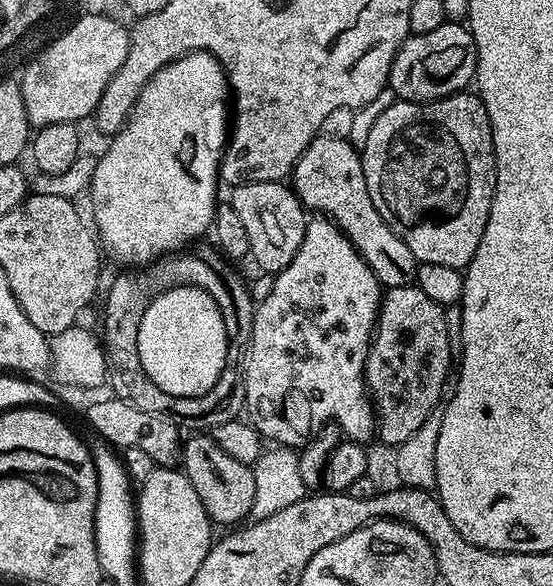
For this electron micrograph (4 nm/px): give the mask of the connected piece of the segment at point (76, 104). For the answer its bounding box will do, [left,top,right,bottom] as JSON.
[20,16,129,129]

